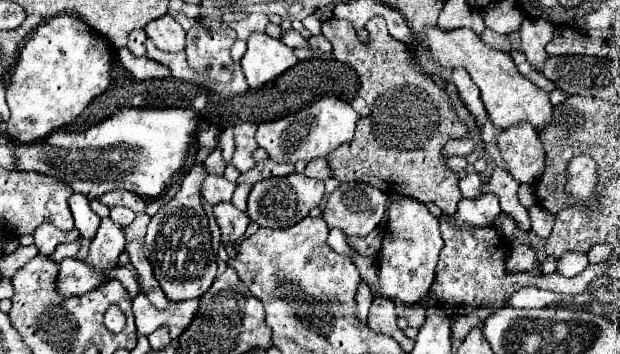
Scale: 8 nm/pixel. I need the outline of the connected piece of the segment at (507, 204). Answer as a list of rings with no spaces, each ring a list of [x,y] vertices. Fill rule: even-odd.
[[[495,167],[493,175],[491,175],[491,181],[483,185],[483,191],[493,191],[499,195],[501,199],[501,209],[505,213],[509,213],[513,219],[517,219],[519,227],[523,231],[529,231],[531,229],[531,223],[529,223],[529,213],[527,209],[519,203],[517,199],[517,189],[519,189],[519,181],[515,181],[505,169],[501,167]]]

